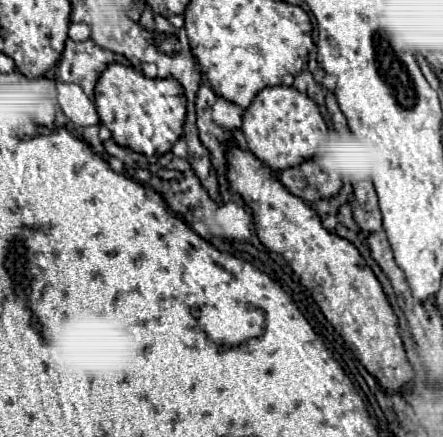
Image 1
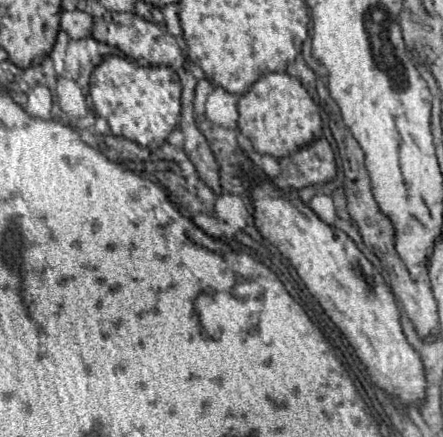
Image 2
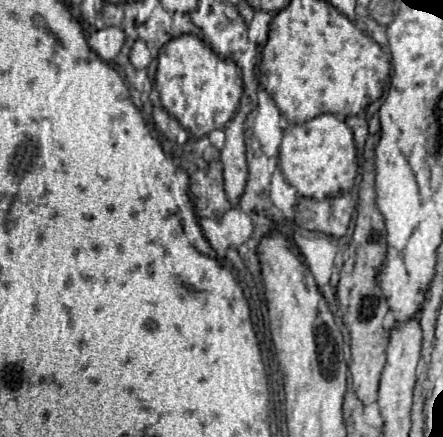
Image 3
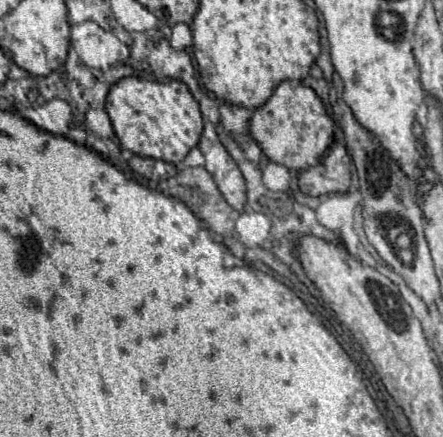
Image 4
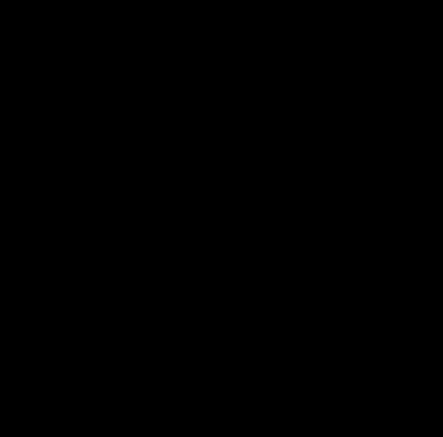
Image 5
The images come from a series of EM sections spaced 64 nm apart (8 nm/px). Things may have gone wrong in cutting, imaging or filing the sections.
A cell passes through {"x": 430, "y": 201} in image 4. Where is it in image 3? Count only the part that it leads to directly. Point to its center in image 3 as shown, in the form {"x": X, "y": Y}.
{"x": 399, "y": 375}

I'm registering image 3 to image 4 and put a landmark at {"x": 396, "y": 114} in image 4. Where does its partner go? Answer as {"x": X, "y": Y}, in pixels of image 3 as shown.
{"x": 418, "y": 188}

